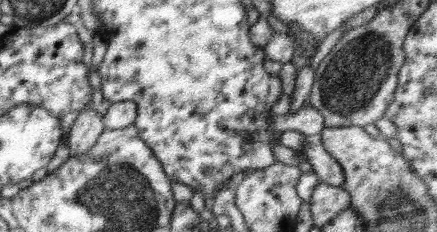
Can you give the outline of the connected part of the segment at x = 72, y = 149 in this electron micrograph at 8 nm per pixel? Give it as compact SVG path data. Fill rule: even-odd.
M92 102L88 106L79 110L79 116L75 120L73 127L69 132L69 152L70 156L85 156L85 152L95 146L95 140L105 130L102 117L97 116L97 110Z

